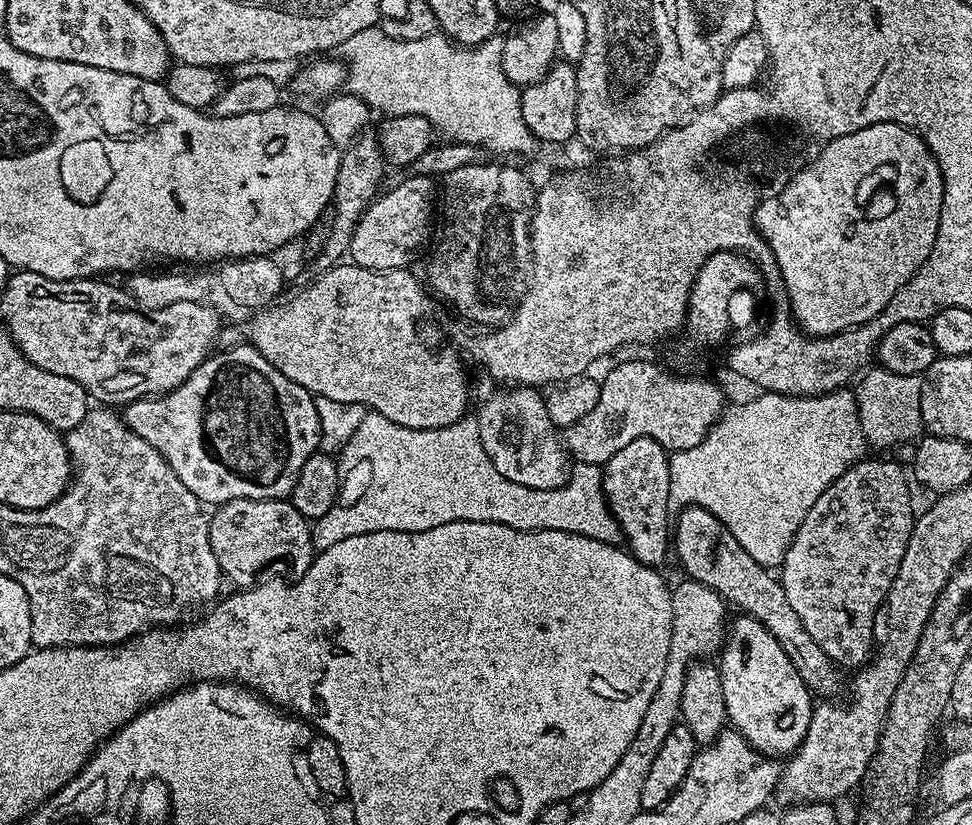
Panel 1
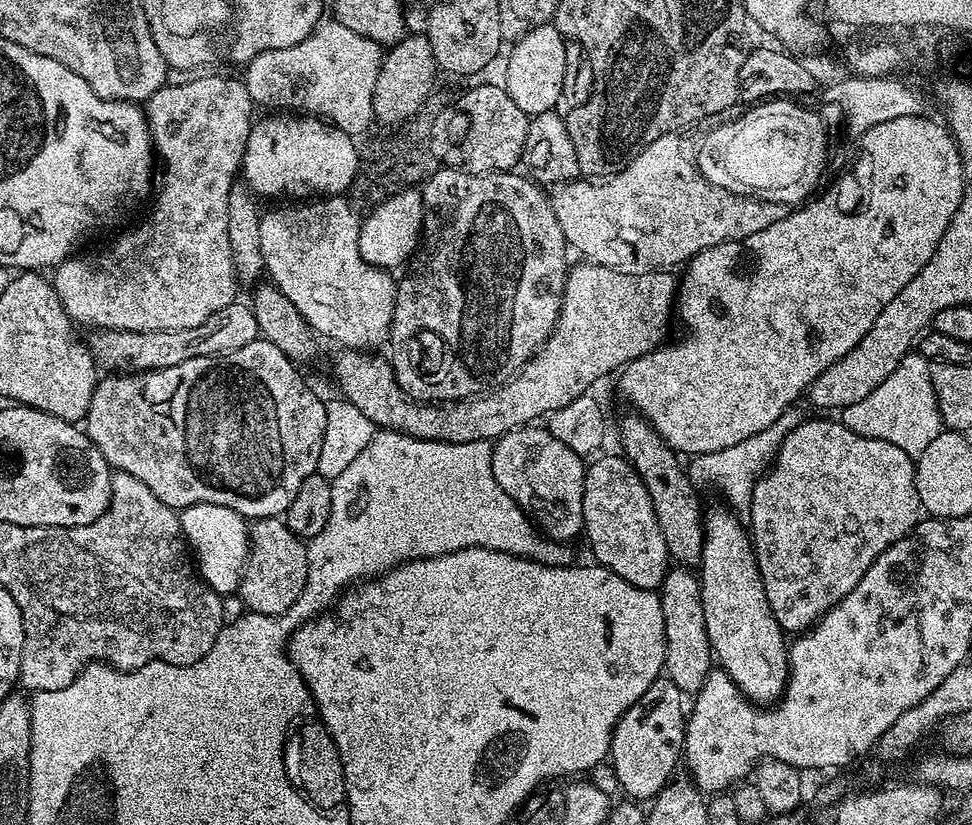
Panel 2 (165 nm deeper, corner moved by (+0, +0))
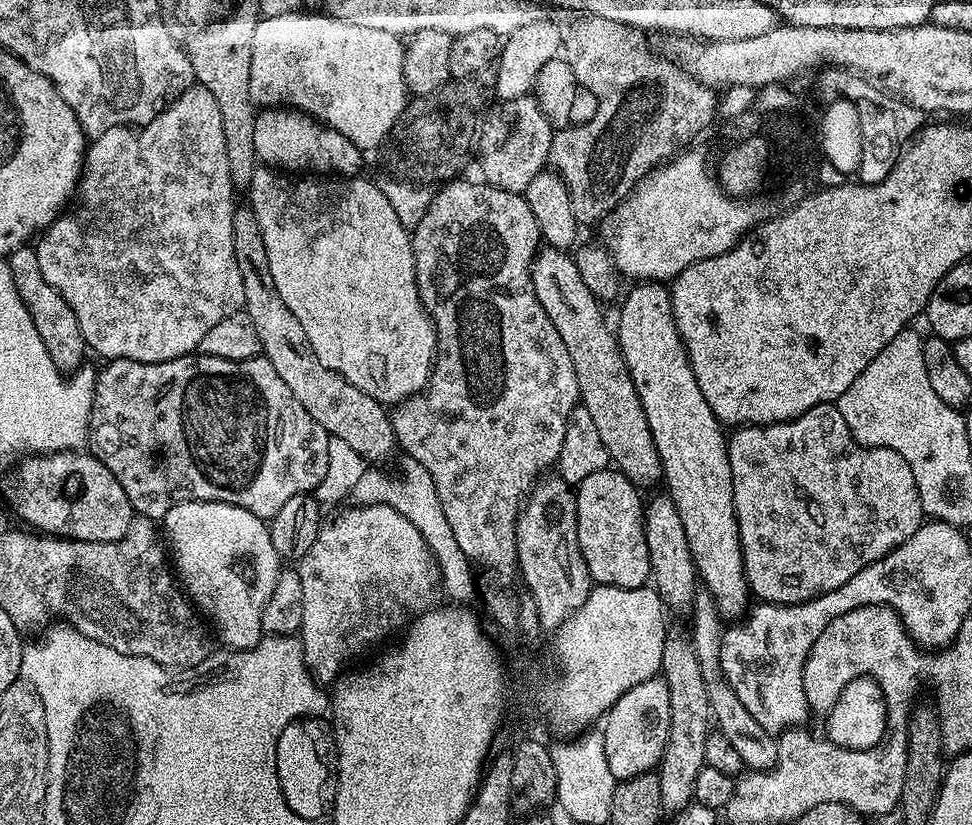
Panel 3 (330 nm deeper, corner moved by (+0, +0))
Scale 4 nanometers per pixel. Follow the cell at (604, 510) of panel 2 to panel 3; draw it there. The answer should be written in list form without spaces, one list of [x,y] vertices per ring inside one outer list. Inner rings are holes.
[[[609,466],[598,470],[598,474],[589,474],[582,482],[575,485],[576,517],[578,518],[578,546],[596,584],[609,584],[619,588],[643,588],[649,583],[650,550],[646,550],[644,533],[645,501],[640,501],[641,489],[631,484],[615,467]]]

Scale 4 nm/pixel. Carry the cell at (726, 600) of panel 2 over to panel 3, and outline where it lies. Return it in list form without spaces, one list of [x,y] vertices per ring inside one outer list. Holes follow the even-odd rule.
[[[640,282],[632,286],[620,308],[620,321],[615,321],[614,331],[620,341],[620,353],[634,382],[634,390],[638,390],[642,410],[646,410],[646,422],[650,422],[650,434],[660,455],[660,464],[664,467],[662,484],[668,487],[665,488],[666,494],[674,502],[678,518],[682,518],[682,530],[686,530],[686,542],[690,542],[690,554],[696,571],[714,598],[721,617],[728,622],[735,621],[749,611],[750,589],[744,573],[738,520],[734,510],[728,436],[725,425],[720,423],[714,410],[710,410],[710,402],[706,402],[702,390],[698,390],[684,337],[674,322],[669,289],[660,282]]]

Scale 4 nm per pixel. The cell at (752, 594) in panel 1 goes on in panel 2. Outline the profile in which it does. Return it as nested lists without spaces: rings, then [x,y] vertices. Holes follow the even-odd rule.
[[[639,414],[631,415],[620,424],[620,444],[624,447],[622,455],[644,480],[650,502],[654,502],[654,514],[658,518],[662,538],[666,538],[669,557],[680,566],[699,565],[704,550],[705,513],[700,512],[697,485],[693,484],[685,465],[680,465],[681,457],[656,433],[651,424]]]

